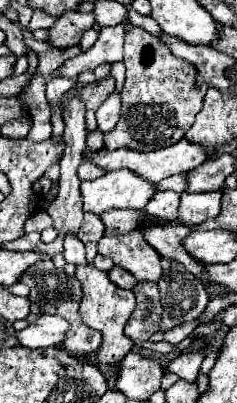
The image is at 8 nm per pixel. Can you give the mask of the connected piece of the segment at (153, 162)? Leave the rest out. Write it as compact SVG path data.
M180 139L174 147L164 147L162 151L152 151L152 153L138 153L132 149L116 149L116 151L108 151L108 149L100 149L88 155L96 165L100 165L102 169L114 171L114 169L130 169L134 173L138 173L140 177L146 177L152 183L158 183L170 175L178 175L178 173L186 173L192 171L194 167L202 165L208 155L206 151L202 151L202 147L190 143L188 139Z

